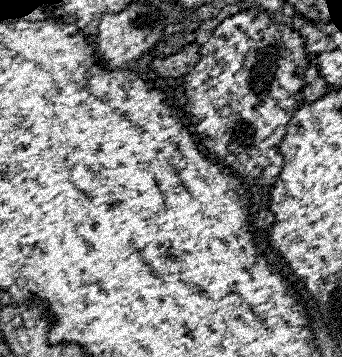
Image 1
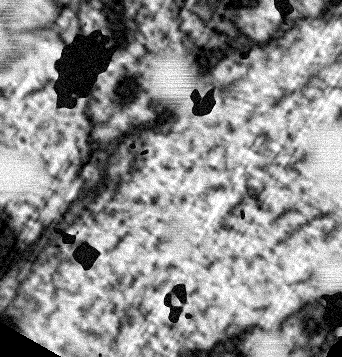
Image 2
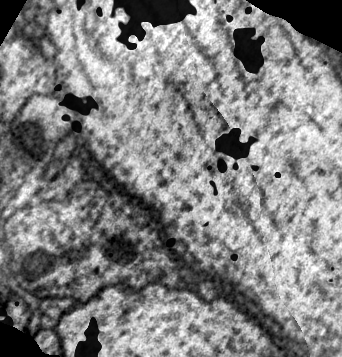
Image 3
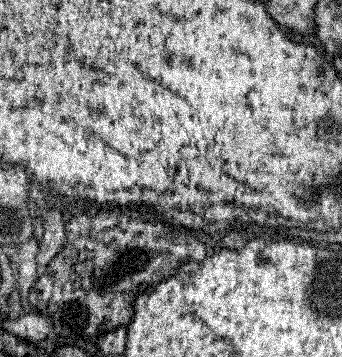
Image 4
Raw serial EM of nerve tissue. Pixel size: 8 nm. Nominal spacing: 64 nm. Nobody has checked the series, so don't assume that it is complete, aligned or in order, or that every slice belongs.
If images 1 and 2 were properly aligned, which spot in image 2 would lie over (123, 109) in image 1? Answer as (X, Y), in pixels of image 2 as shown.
(249, 90)

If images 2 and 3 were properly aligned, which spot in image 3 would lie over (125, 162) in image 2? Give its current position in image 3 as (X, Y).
(199, 253)

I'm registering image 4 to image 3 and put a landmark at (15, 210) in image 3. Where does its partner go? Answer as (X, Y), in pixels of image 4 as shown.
(30, 282)

